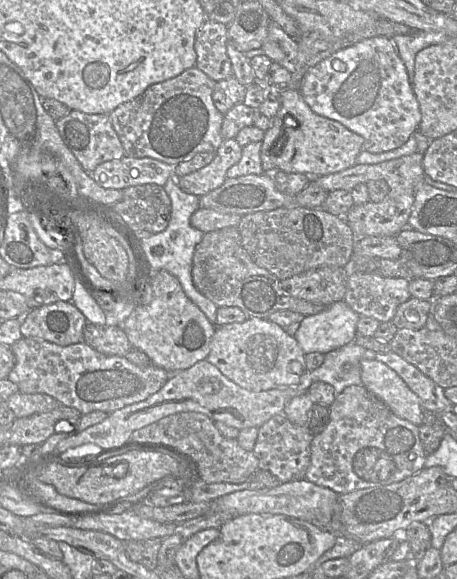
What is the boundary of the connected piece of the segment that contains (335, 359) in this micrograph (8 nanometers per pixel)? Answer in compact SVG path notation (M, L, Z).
M354 341L325 354L320 367L310 371L313 381L330 384L336 396L346 387L362 385L360 363L365 358L373 358L376 353Z

